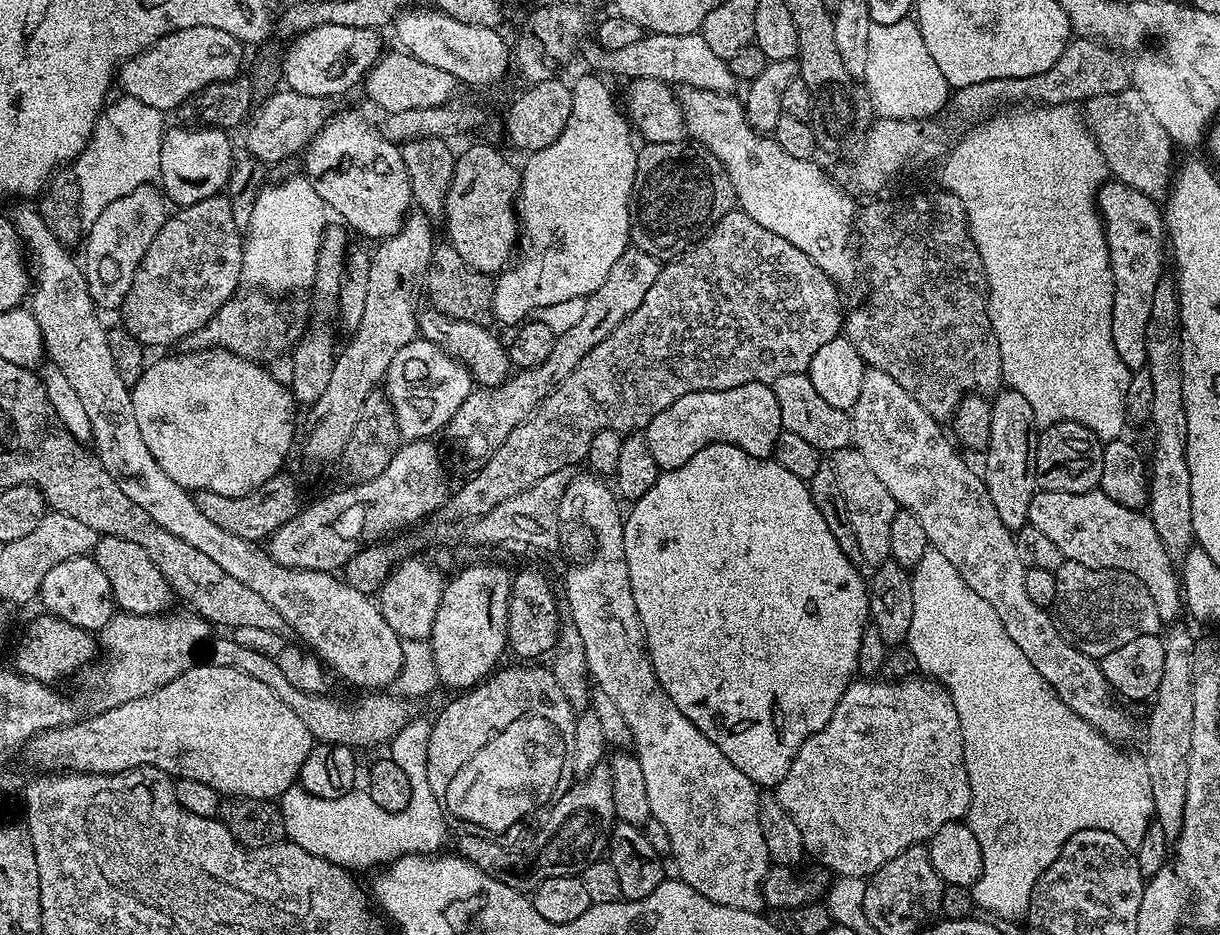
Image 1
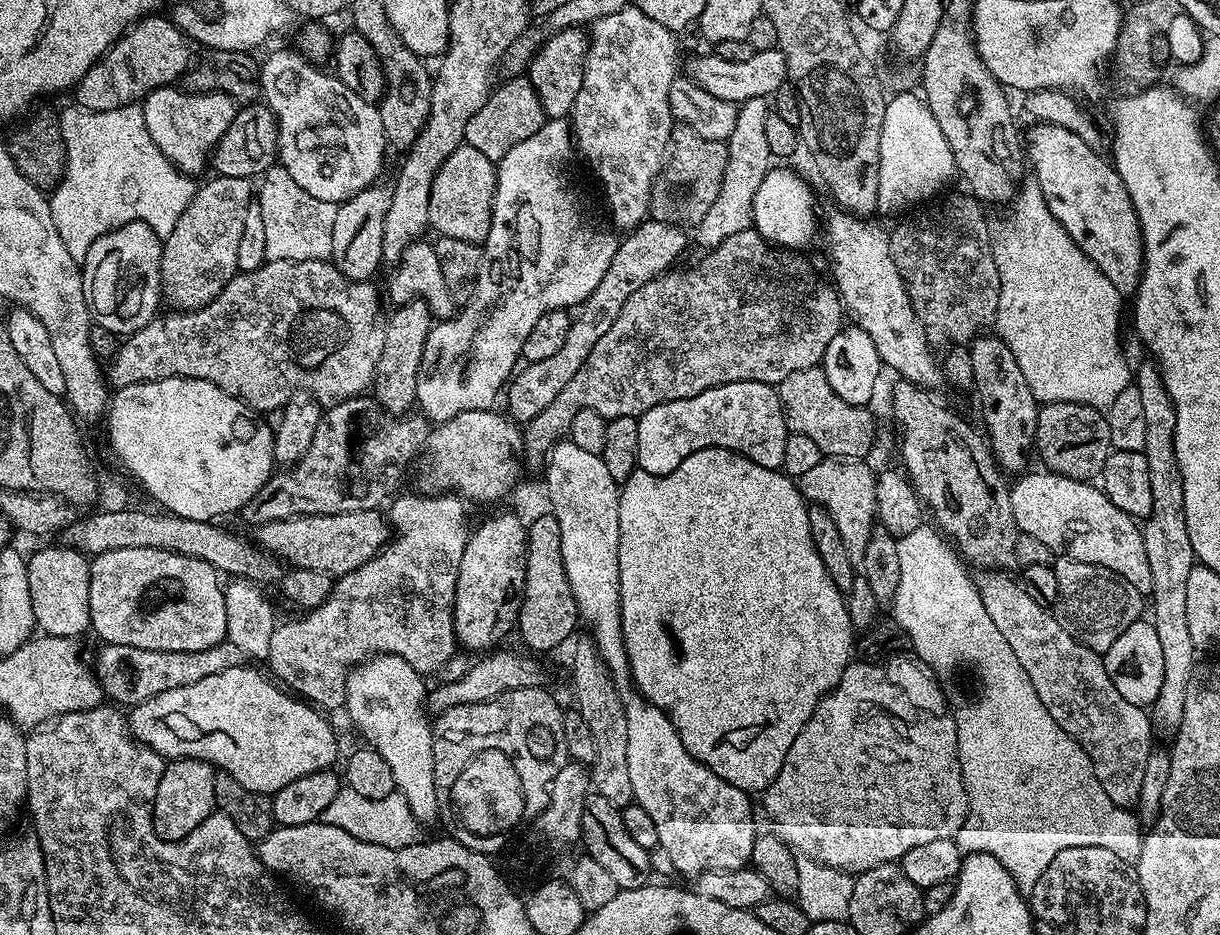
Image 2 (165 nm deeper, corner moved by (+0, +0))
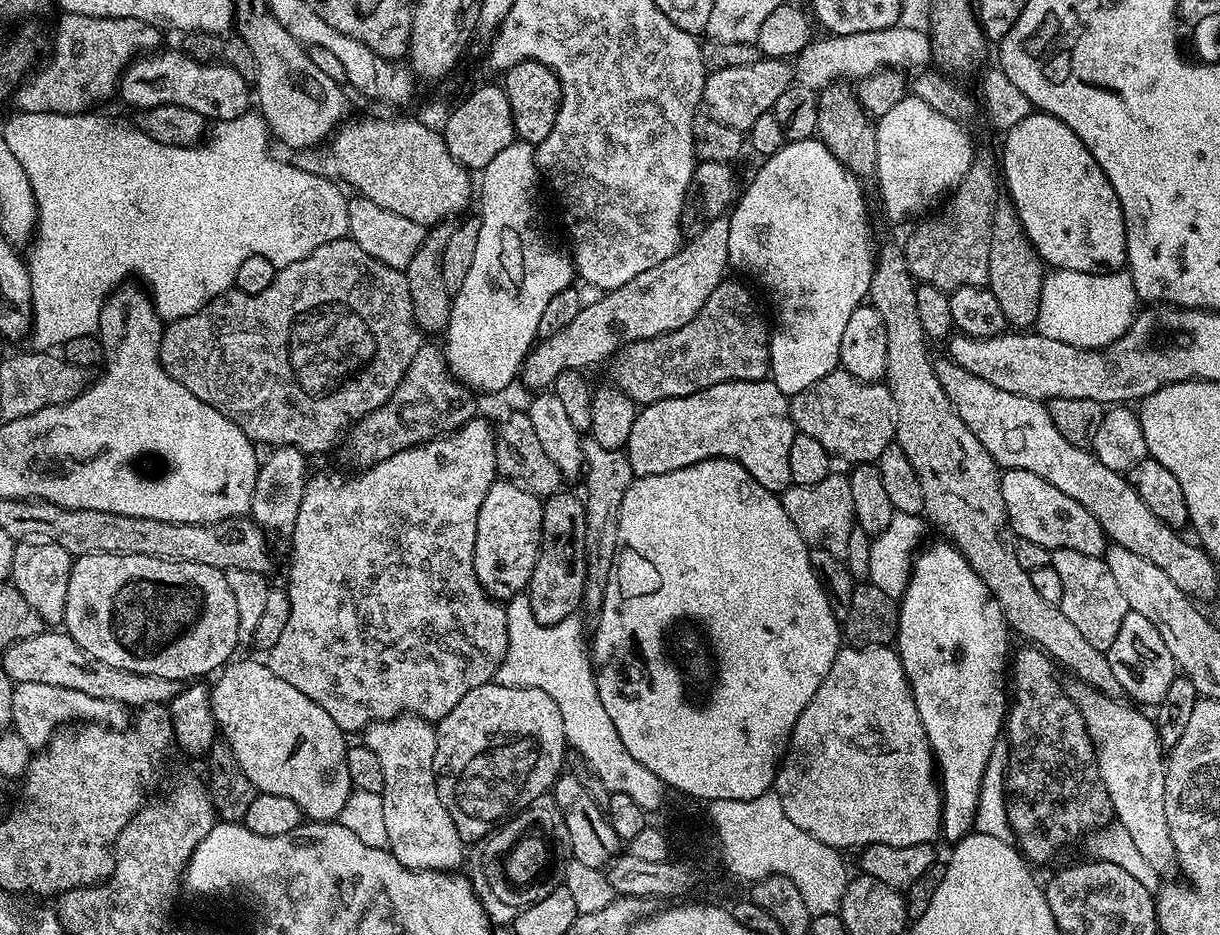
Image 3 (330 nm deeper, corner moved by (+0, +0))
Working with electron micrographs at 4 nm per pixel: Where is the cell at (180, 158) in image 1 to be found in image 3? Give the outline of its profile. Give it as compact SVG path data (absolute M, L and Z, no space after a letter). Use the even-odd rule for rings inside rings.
M179 50L164 51L145 54L124 69L118 89L119 99L133 104L136 110L159 104L190 106L190 110L198 110L198 114L212 122L233 120L249 111L250 84L242 78L242 74L238 74L238 70L219 62L203 64Z

